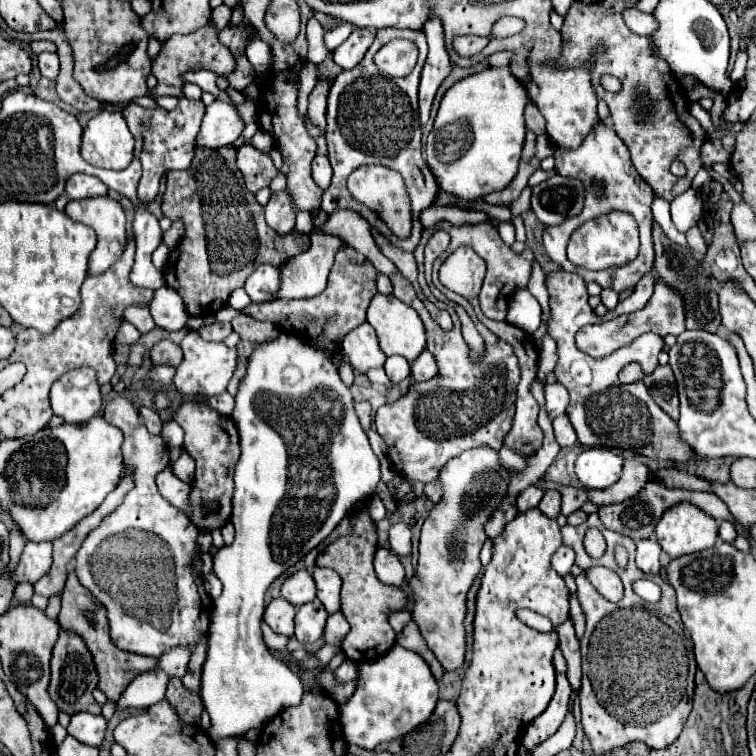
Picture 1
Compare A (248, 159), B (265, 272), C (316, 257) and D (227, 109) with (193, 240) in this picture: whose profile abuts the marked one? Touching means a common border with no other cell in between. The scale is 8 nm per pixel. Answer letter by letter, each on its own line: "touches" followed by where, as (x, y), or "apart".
A: touches (242, 174)
B: touches (257, 267)
C: touches (298, 254)
D: touches (211, 147)

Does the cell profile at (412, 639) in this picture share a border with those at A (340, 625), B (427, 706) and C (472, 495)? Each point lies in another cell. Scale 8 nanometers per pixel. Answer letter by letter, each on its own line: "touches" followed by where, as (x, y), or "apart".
A: apart
B: touches (420, 657)
C: touches (427, 645)

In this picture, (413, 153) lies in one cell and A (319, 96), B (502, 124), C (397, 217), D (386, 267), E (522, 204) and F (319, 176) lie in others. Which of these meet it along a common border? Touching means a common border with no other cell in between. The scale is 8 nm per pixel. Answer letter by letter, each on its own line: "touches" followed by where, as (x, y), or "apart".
A: touches (325, 108)
B: touches (429, 170)
C: touches (375, 212)
D: touches (354, 211)
E: apart
F: touches (332, 172)

